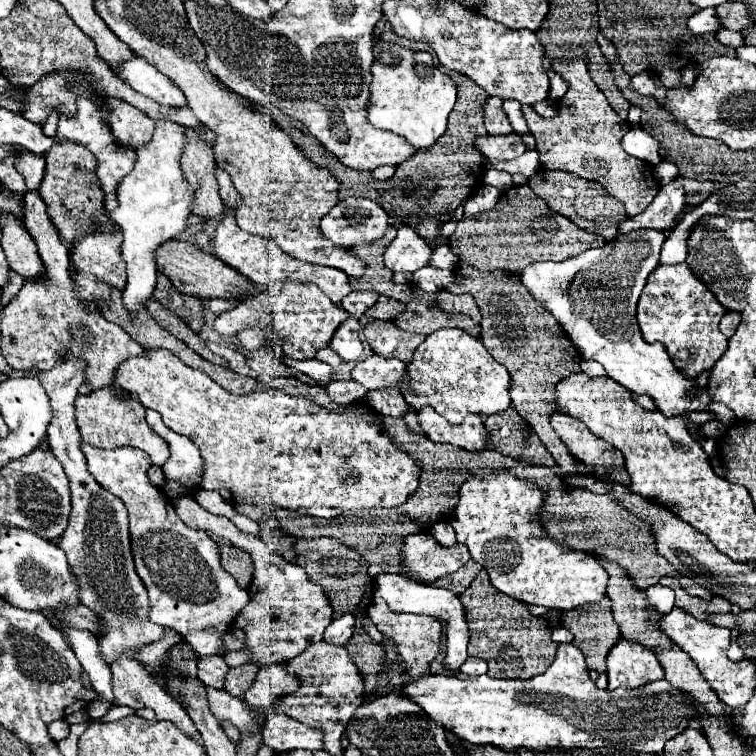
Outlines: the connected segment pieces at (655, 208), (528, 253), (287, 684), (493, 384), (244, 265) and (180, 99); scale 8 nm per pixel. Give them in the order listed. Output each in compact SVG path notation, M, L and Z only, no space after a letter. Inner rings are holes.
M670 181L668 185L662 185L658 195L652 199L652 203L638 215L626 219L620 229L622 233L634 231L634 229L670 229L676 223L678 213L684 209L684 189L678 181Z
M528 183L510 187L500 195L500 201L476 219L462 217L456 231L450 235L450 249L458 255L460 265L470 265L482 271L506 269L520 271L536 261L564 261L570 255L604 245L600 235L582 231L570 219L554 213L544 199L532 193Z
M268 665L258 671L256 683L246 691L246 701L252 707L266 709L272 707L272 701L276 701L276 697L282 697L284 693L292 693L296 685L298 685L296 675L286 673L282 665Z
M438 329L430 333L414 351L412 363L408 363L408 375L408 385L412 385L412 389L408 391L408 397L404 397L406 403L412 409L422 409L430 405L450 423L460 423L466 413L504 413L508 405L512 405L512 377L508 369L494 361L494 357L484 349L480 339L470 337L460 329Z
M228 209L228 213L222 217L222 221L216 227L214 253L226 265L238 269L242 275L250 277L254 283L260 283L260 285L268 285L268 283L274 283L274 281L282 281L282 283L284 281L314 283L338 307L340 307L342 297L346 297L350 293L350 285L348 285L348 275L346 273L340 273L340 269L334 269L334 267L324 267L324 265L312 265L312 263L306 263L306 261L296 261L294 257L288 257L278 245L272 245L266 237L250 235L250 233L242 231L236 225L234 209Z
M134 57L120 71L122 71L122 81L126 85L130 85L134 91L154 99L156 103L168 105L168 107L186 107L188 105L184 93L168 77L164 77L156 67L148 65L142 57Z

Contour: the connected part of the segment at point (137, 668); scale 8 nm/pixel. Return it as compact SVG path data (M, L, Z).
M116 661L116 665L110 665L110 669L112 669L112 687L116 693L118 705L128 705L134 709L150 707L156 711L158 719L168 719L176 723L180 729L184 729L184 733L196 735L198 729L196 725L192 725L192 719L188 717L188 713L184 713L184 709L176 703L176 699L172 699L160 685L156 685L156 681L148 675L148 671L138 661Z

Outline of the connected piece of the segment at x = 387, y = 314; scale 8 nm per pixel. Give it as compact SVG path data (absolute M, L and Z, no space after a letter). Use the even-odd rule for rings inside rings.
M378 297L378 301L366 311L366 317L370 319L394 319L400 309L404 309L402 303L398 303L396 299L388 299L388 297Z

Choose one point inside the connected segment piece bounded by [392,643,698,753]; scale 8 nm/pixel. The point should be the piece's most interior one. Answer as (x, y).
(561, 708)

